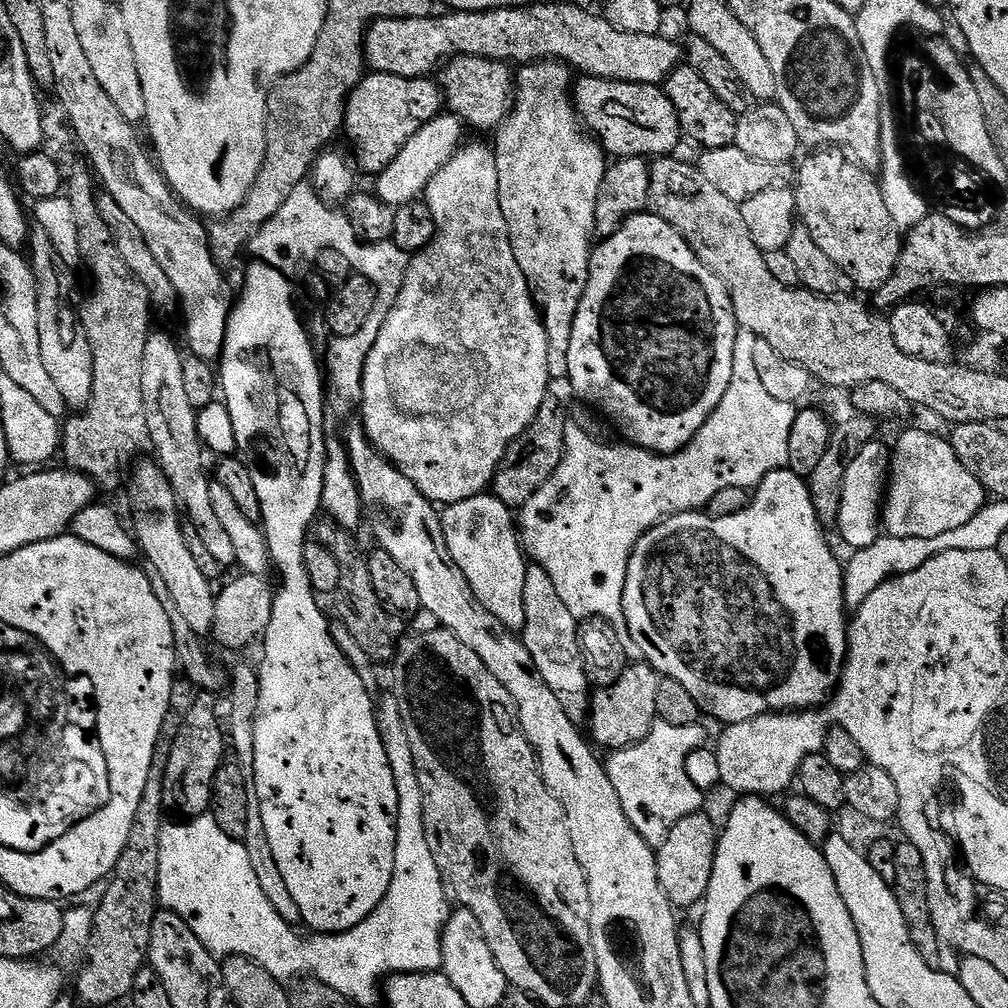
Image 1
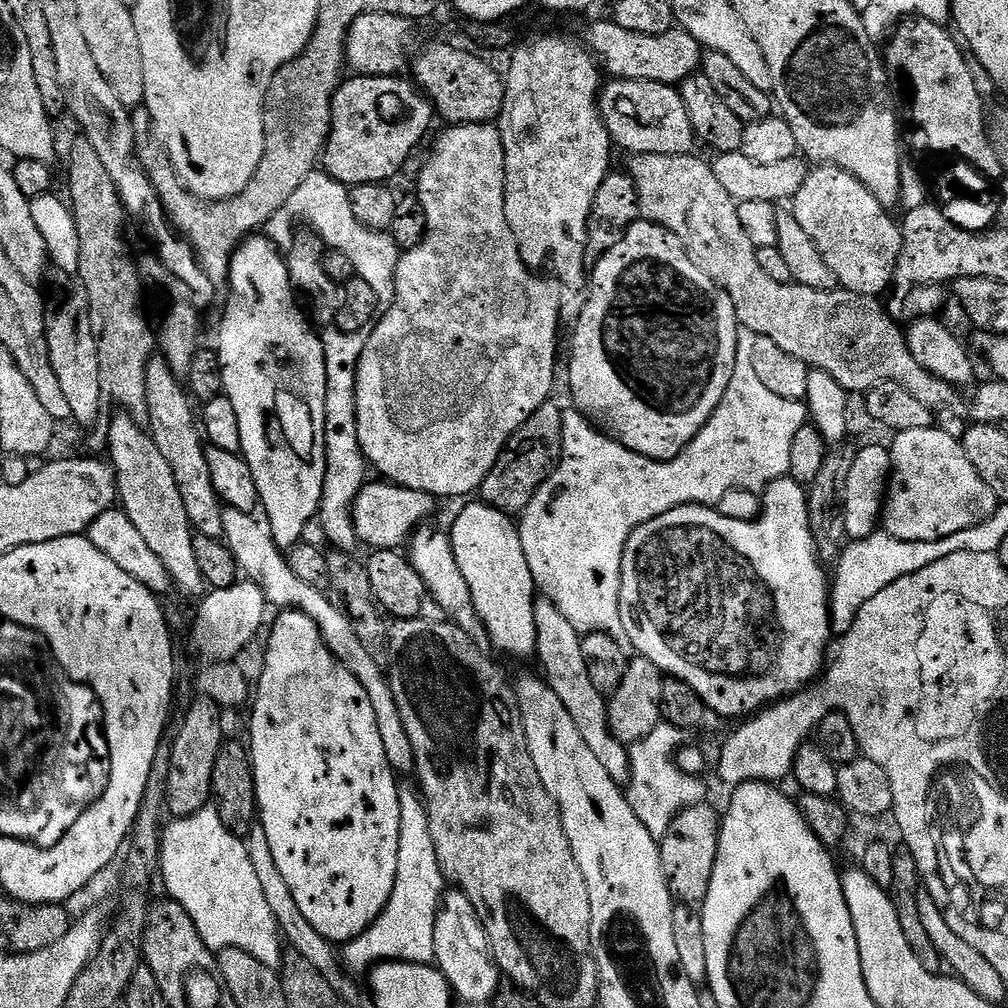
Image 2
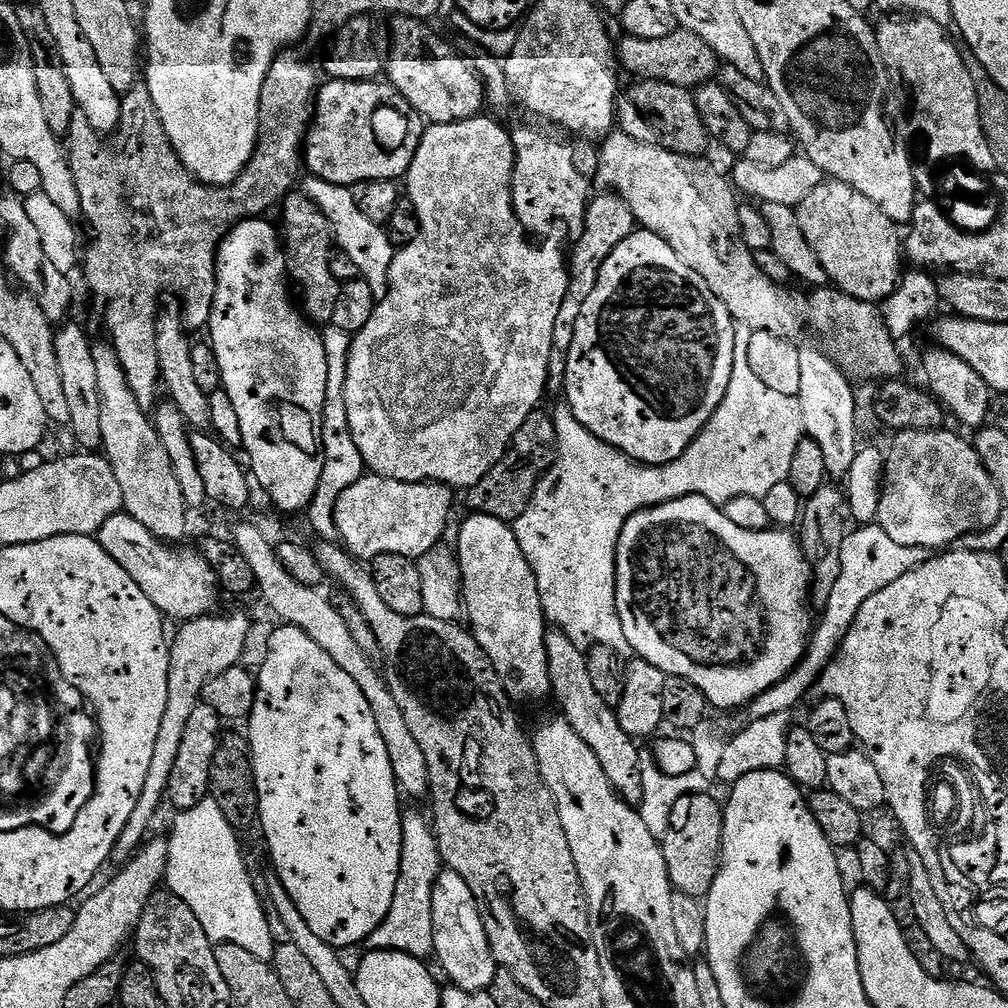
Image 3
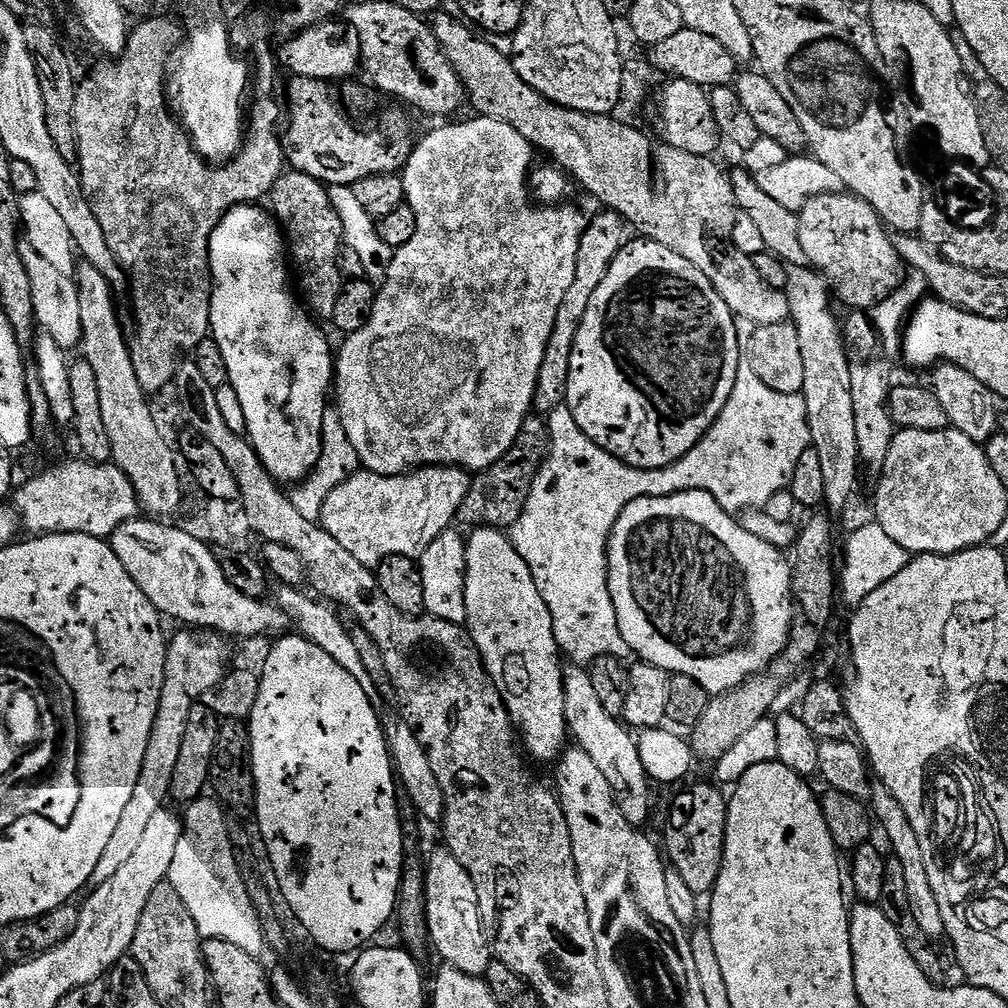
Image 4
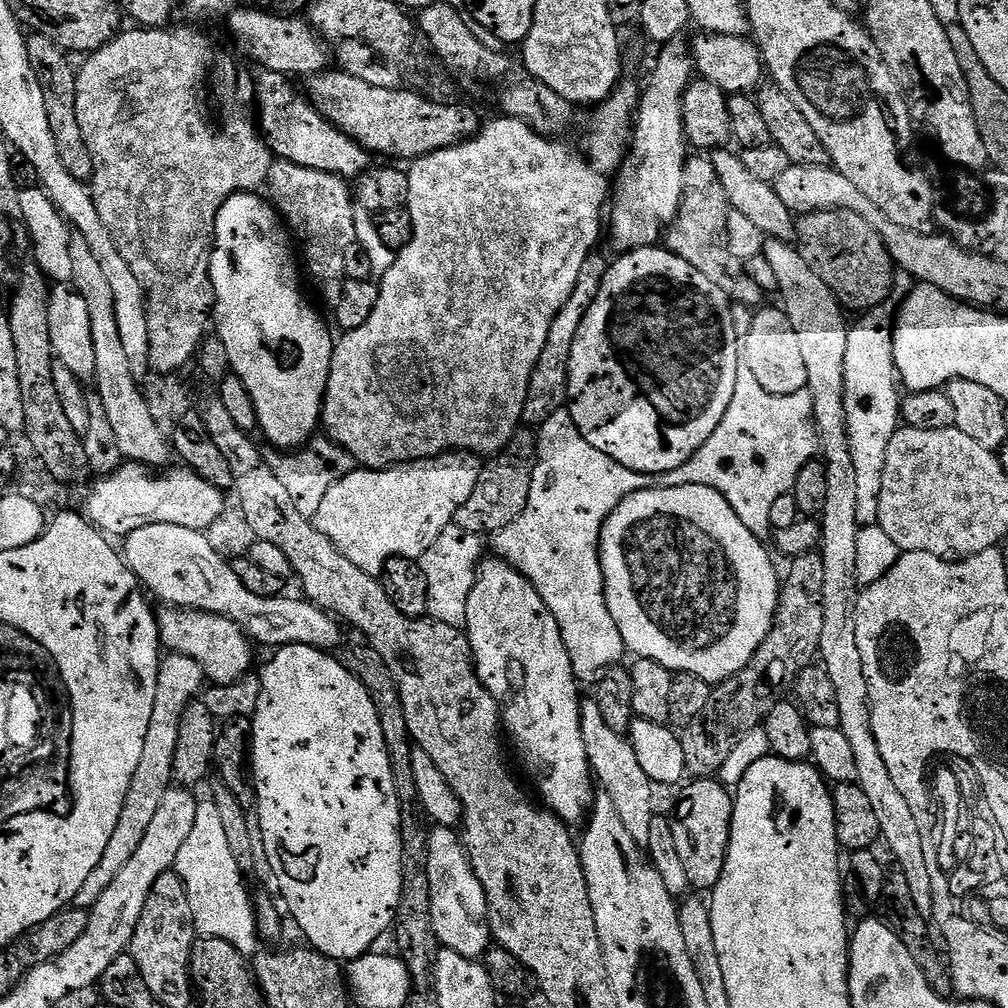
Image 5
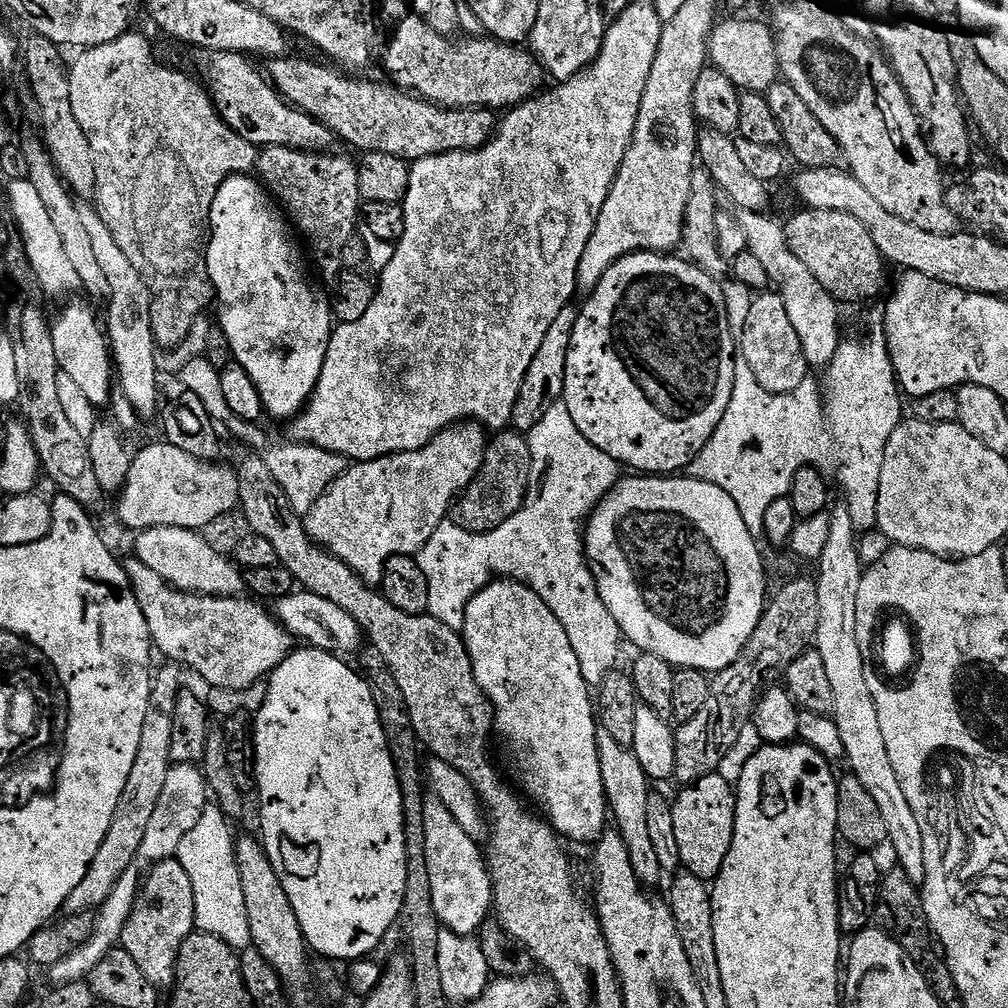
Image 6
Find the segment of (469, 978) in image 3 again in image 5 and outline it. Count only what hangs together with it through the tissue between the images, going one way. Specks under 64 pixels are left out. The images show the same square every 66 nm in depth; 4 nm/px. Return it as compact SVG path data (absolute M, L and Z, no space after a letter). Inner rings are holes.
M436 826L429 831L428 845L430 918L434 922L434 934L439 938L441 945L449 948L454 954L462 954L471 960L480 960L490 947L488 903L482 890L482 882L478 882L468 860L464 841L453 829Z

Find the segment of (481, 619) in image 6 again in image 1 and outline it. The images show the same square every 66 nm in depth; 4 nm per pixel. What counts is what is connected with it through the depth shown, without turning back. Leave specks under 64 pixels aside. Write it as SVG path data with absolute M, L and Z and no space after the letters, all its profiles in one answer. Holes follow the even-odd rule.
M481 494L457 504L447 505L440 521L450 558L454 558L466 582L470 582L474 598L478 598L480 605L492 614L503 628L523 629L526 612L522 593L530 564L518 535L513 509L506 507L497 496Z

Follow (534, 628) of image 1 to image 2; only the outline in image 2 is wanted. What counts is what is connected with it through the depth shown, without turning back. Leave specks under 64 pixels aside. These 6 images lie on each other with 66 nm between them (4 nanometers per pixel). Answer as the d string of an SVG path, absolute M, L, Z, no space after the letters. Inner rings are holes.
M540 598L533 606L533 620L536 627L536 655L540 660L539 671L542 678L558 694L562 706L573 720L574 726L578 726L578 734L582 734L582 742L590 746L591 752L598 757L598 762L606 766L606 774L614 778L614 782L621 786L627 785L630 778L629 749L608 729L608 701L605 693L599 692L590 682L590 673L586 671L586 657L582 655L582 636L566 622L562 610L554 606L554 602Z

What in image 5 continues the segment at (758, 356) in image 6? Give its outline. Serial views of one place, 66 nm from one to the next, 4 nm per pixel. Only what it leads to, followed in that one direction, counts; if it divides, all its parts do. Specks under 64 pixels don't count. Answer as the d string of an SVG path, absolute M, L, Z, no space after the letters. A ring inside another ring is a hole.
M761 307L756 317L748 324L748 333L742 336L742 363L750 366L754 378L758 378L758 386L770 394L789 396L807 389L806 361L802 359L802 349L798 343L798 334L794 334L794 326L790 326L790 318L783 307Z

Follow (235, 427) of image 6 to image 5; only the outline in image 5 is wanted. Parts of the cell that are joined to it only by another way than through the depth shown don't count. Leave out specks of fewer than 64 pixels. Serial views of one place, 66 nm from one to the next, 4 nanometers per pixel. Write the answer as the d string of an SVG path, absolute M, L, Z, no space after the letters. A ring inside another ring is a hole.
M324 434L313 435L306 444L295 450L281 450L275 446L268 446L263 449L263 453L270 470L290 493L290 498L294 501L294 510L309 518L315 518L318 514L318 506L322 506L322 498L326 498L330 486L346 478L346 474L355 472L358 467L356 459L348 451Z

